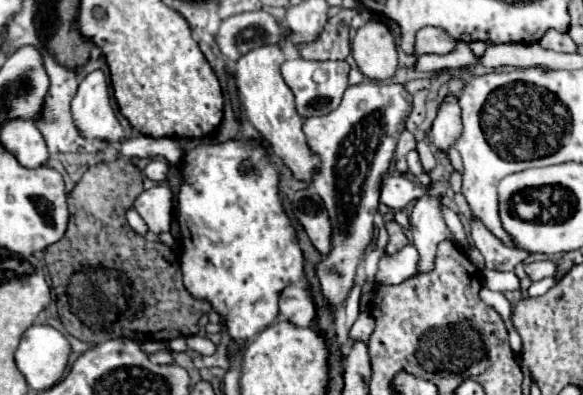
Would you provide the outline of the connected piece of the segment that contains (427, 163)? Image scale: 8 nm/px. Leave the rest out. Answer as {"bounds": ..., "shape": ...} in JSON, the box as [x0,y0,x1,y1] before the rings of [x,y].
{"bounds":[418,142,436,172],"shape":[[[418,142],[418,154],[420,154],[420,160],[422,160],[422,166],[426,172],[430,172],[434,166],[436,166],[436,156],[432,152],[432,148],[426,144],[426,142]]]}

